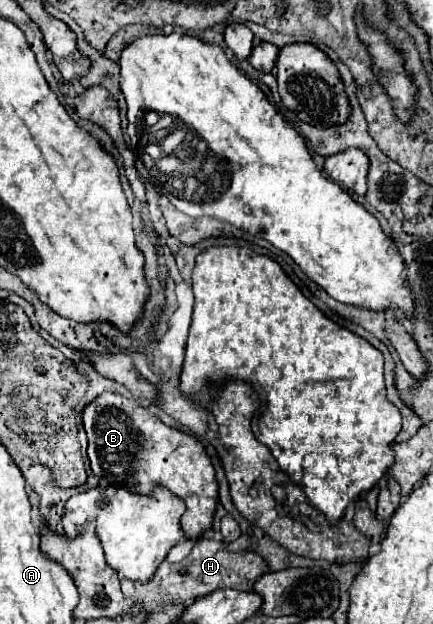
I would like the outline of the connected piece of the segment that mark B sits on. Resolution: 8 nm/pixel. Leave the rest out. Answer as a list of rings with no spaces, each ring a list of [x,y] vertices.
[[[103,393],[89,403],[83,411],[83,427],[89,439],[87,455],[91,469],[99,479],[139,495],[151,495],[159,485],[169,489],[187,505],[181,519],[187,541],[203,539],[205,533],[213,529],[215,511],[219,505],[219,483],[215,477],[215,467],[197,437],[165,425],[159,417],[139,407],[133,399],[117,393]]]

